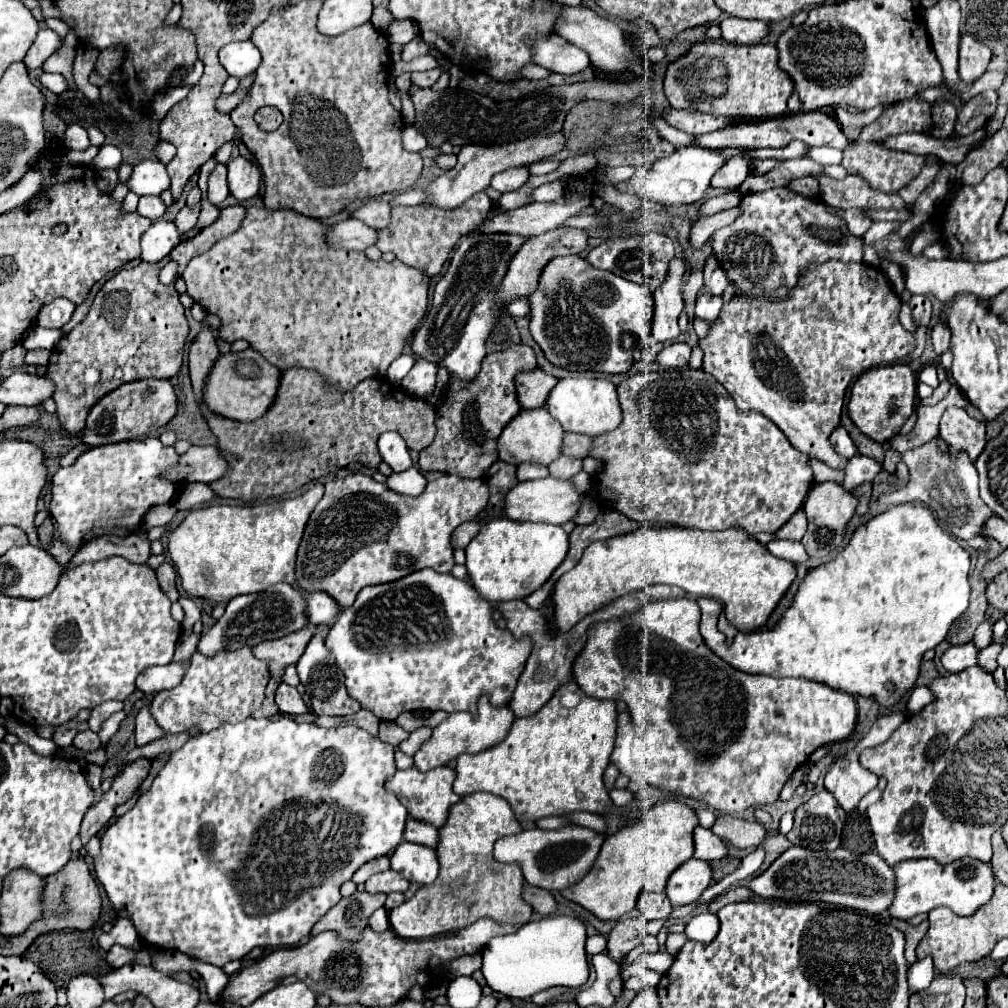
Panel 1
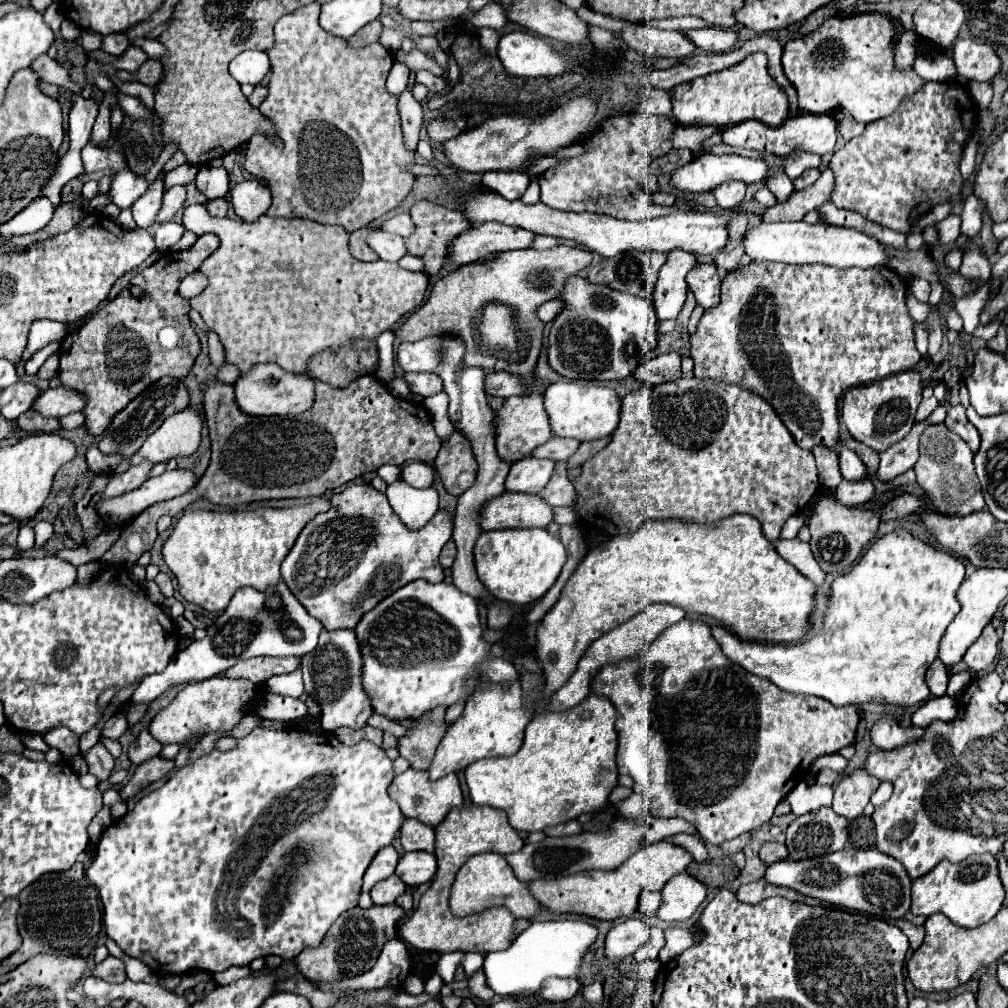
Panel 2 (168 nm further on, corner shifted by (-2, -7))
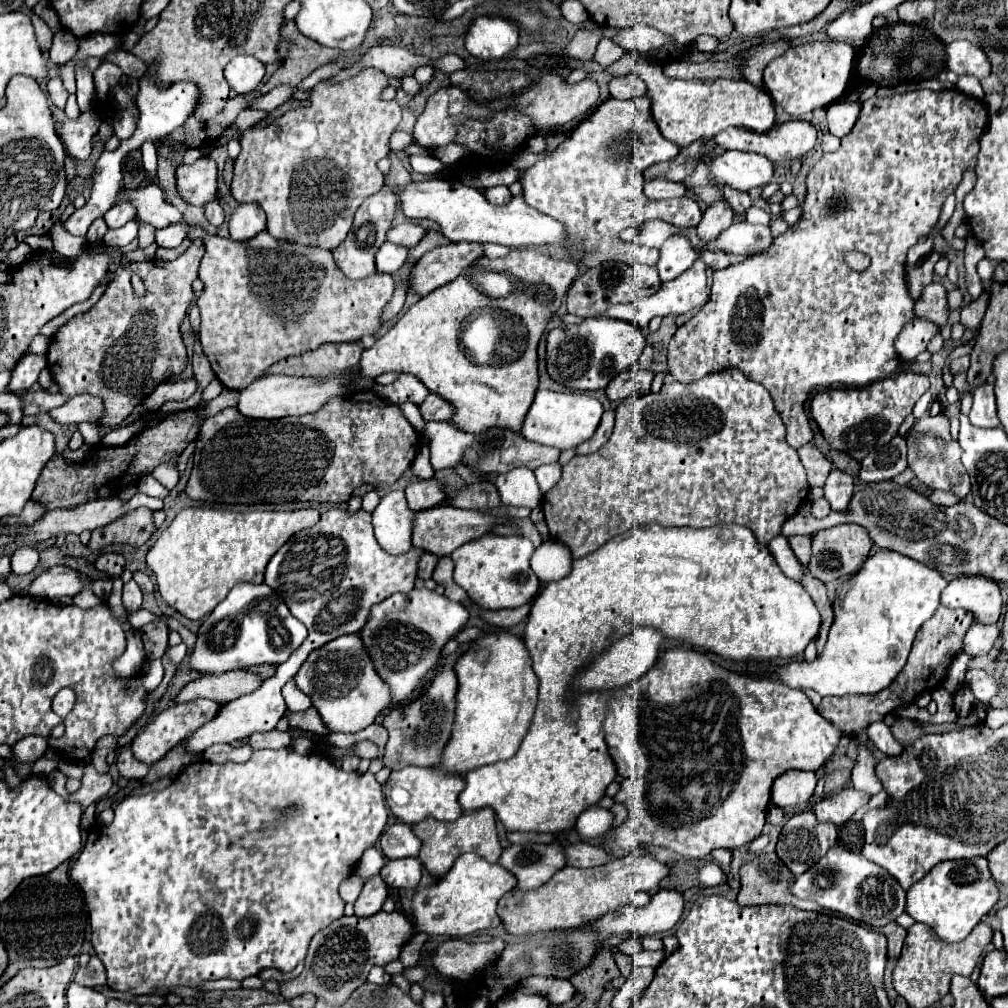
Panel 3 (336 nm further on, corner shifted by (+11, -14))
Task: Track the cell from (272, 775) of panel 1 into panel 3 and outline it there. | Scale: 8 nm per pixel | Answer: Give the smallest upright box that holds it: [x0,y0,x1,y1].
[69,748,389,996]

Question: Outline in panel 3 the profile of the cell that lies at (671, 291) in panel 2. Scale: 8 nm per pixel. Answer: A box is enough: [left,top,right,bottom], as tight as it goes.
[657,234,695,282]

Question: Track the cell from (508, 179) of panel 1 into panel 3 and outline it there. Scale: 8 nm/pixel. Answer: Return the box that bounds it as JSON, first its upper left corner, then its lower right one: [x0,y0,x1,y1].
[485,186,511,206]

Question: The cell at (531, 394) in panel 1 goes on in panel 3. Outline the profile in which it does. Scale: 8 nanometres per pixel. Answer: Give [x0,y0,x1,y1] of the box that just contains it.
[419,394,453,422]

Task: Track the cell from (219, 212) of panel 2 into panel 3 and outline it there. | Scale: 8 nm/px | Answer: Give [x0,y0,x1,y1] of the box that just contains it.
[205,200,225,226]

